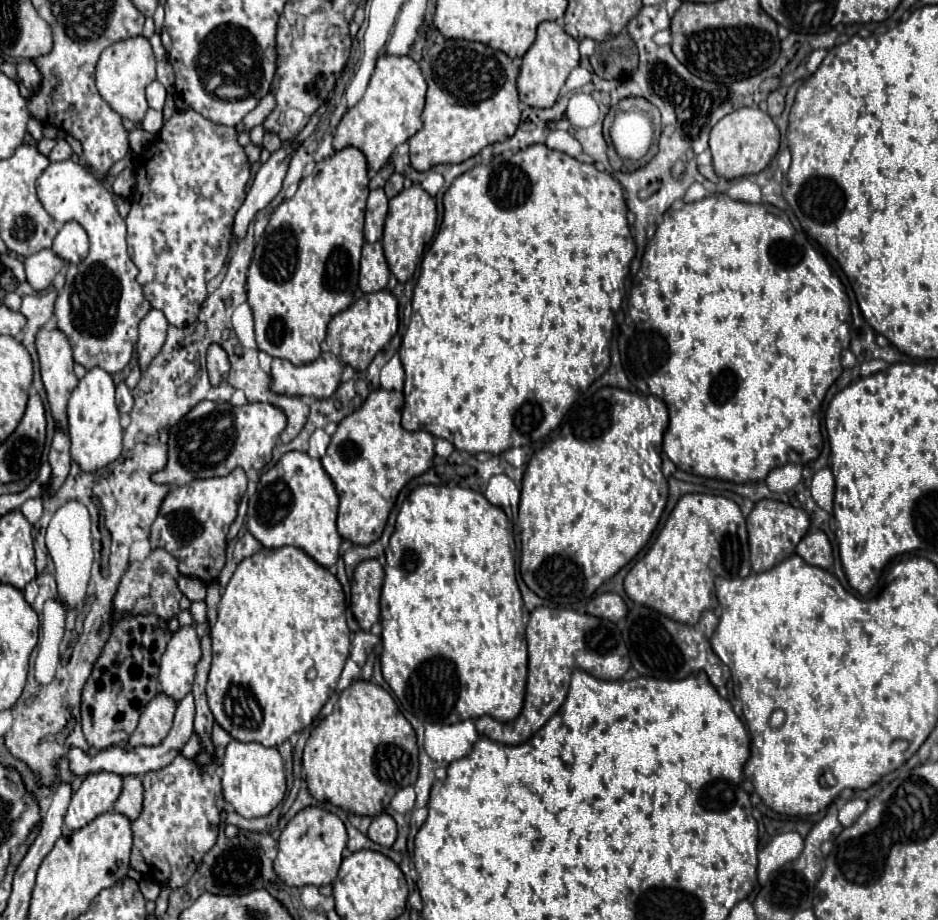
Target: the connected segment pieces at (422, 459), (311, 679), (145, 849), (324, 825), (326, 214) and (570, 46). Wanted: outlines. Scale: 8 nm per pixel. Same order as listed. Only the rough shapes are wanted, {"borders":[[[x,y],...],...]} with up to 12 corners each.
{"borders":[[[371,391],[321,457],[339,535],[381,537],[433,435],[403,429],[403,393]],[[299,547],[243,559],[219,601],[215,721],[279,747],[335,691],[337,577]],[[217,763],[145,773],[131,825],[143,879],[191,879],[217,841]],[[301,809],[277,839],[285,885],[329,885],[347,847],[343,821]],[[345,147],[271,215],[257,347],[305,365],[353,303],[369,177]],[[543,21],[523,55],[517,89],[551,107],[579,65],[579,41]]]}

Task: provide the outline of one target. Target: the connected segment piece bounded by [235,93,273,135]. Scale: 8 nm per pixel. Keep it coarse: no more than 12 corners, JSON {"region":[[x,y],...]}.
{"region":[[273,95],[261,99],[235,127],[235,133],[261,125],[273,109]]}

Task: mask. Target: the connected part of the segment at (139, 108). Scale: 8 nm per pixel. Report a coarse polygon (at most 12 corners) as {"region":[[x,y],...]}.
{"region":[[145,37],[107,47],[97,89],[109,107],[141,123],[155,79]]}

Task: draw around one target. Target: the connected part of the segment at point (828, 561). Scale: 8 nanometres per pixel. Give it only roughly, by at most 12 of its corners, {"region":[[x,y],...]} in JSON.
{"region":[[819,529],[809,531],[797,545],[809,565],[833,565],[831,543]]}

